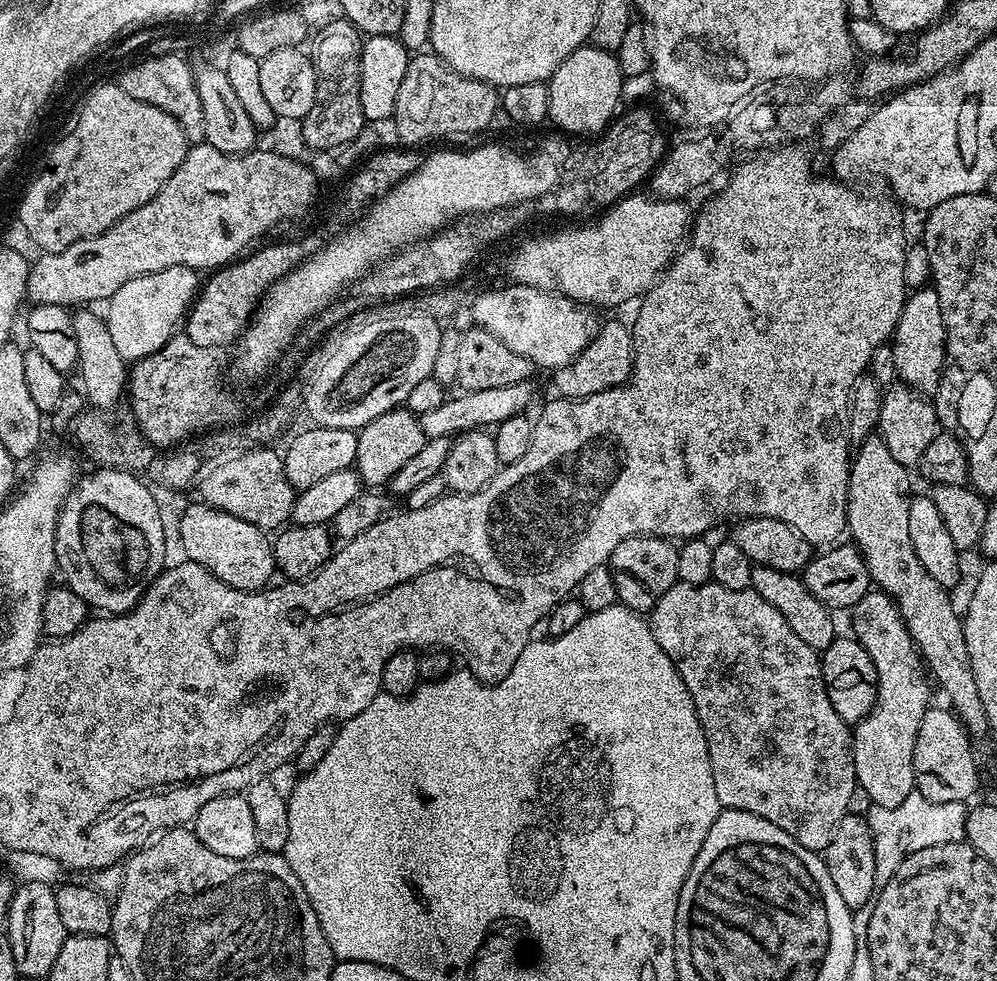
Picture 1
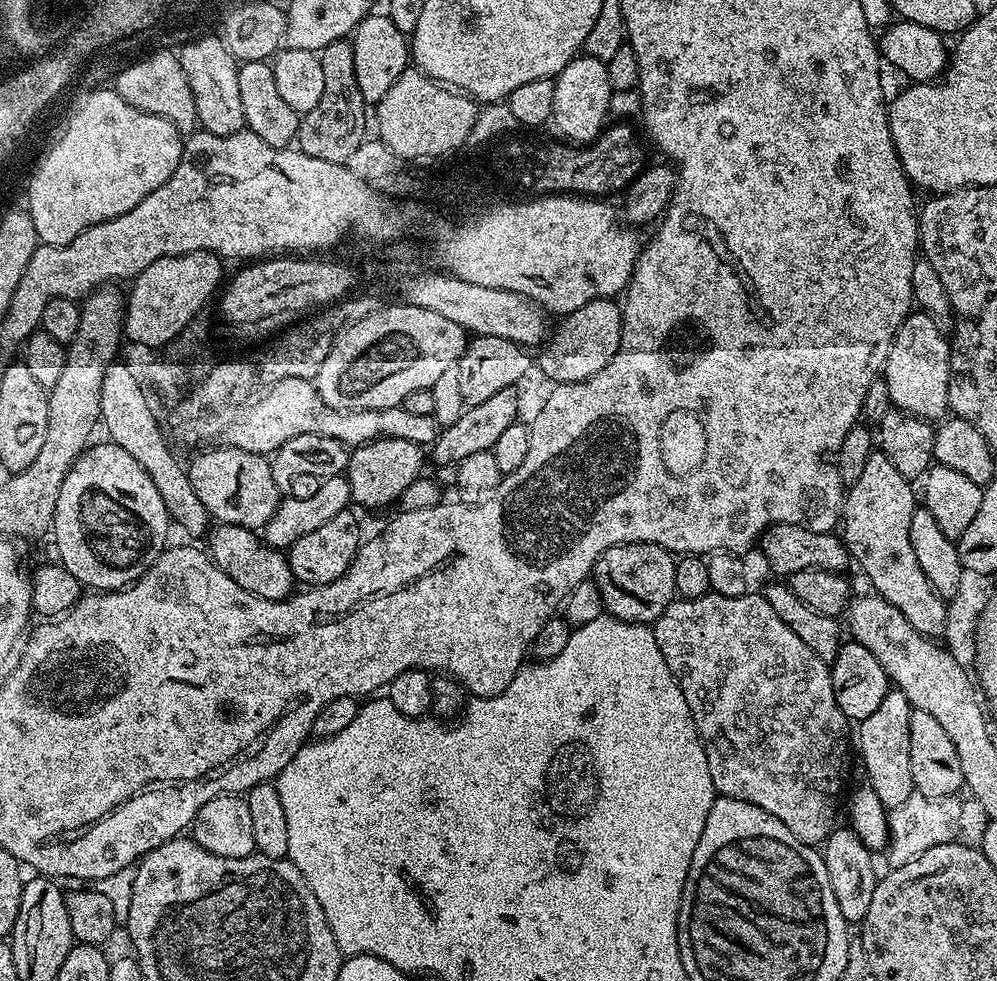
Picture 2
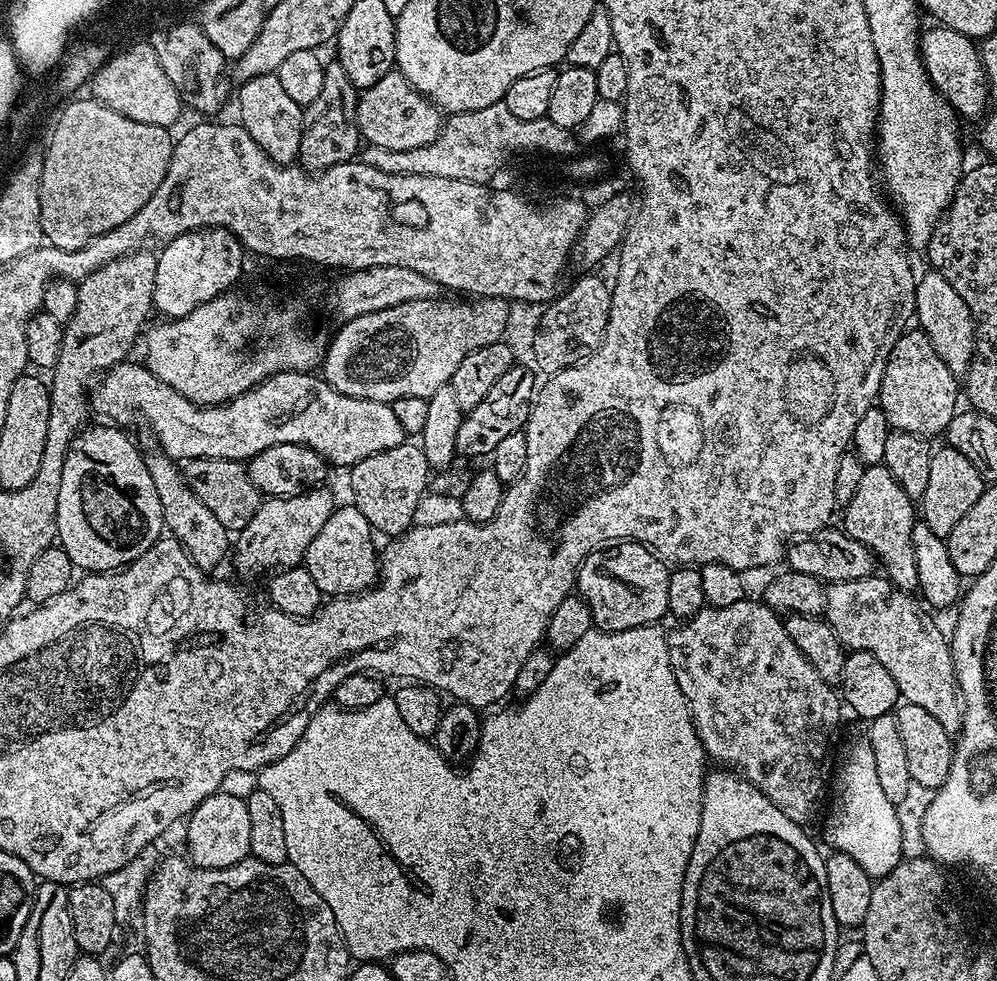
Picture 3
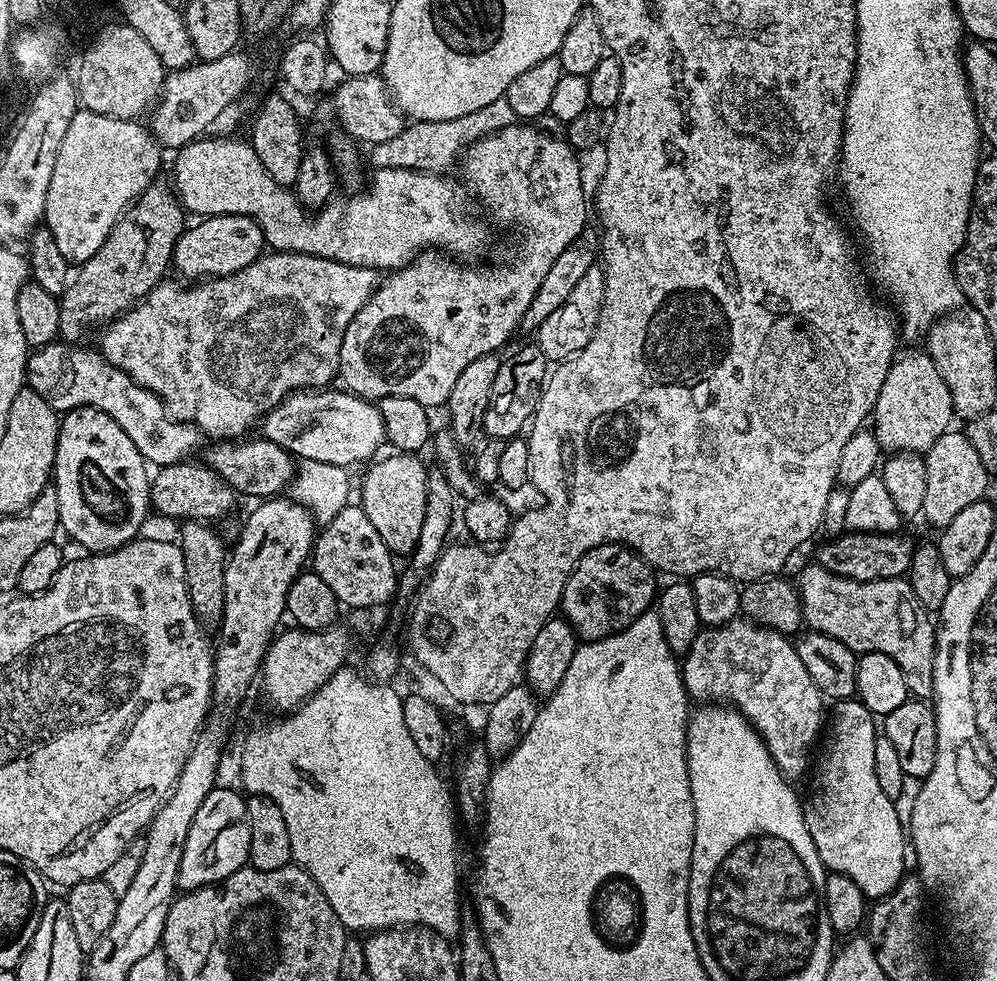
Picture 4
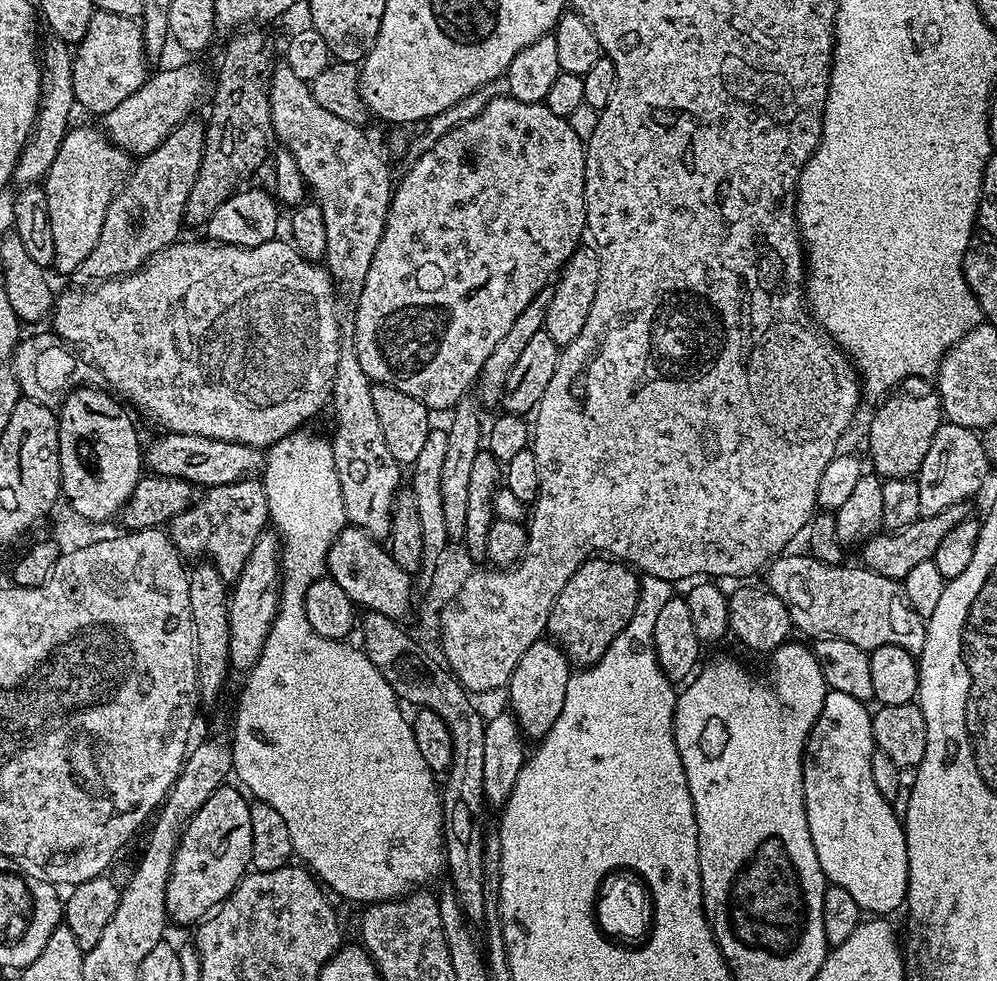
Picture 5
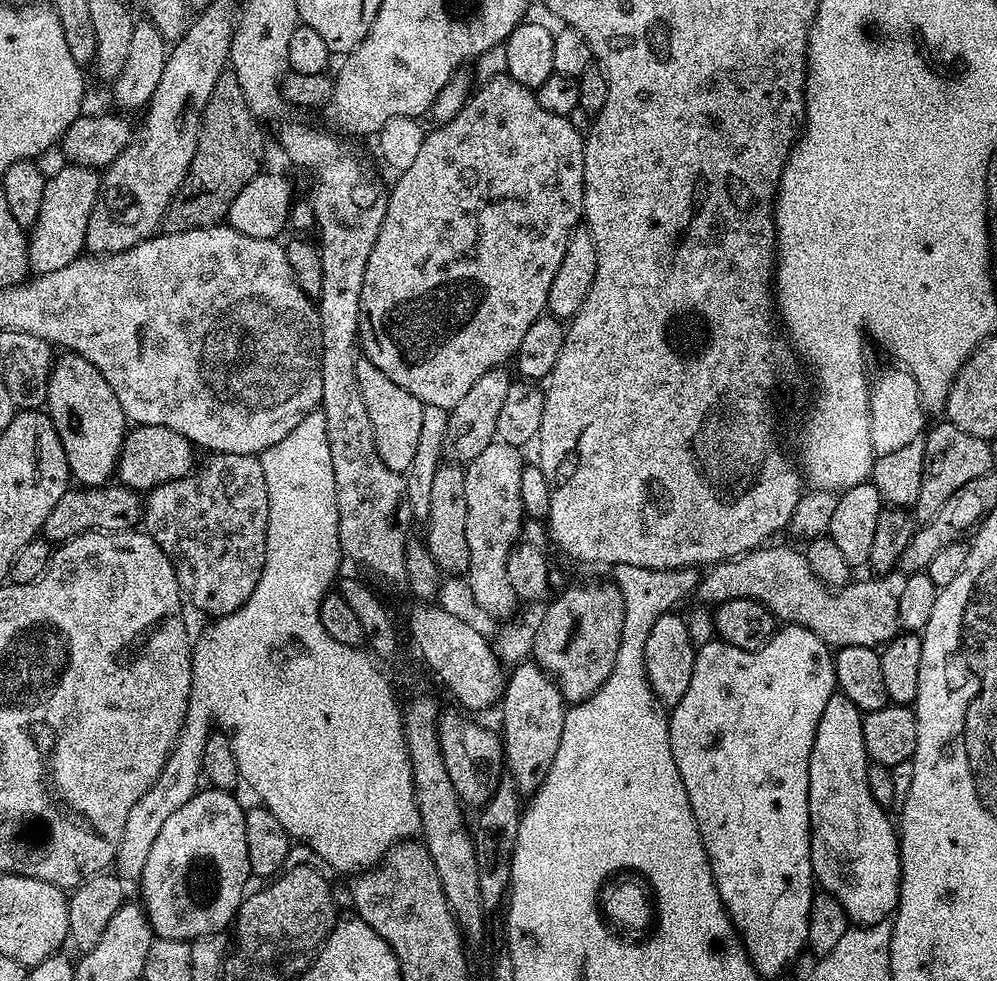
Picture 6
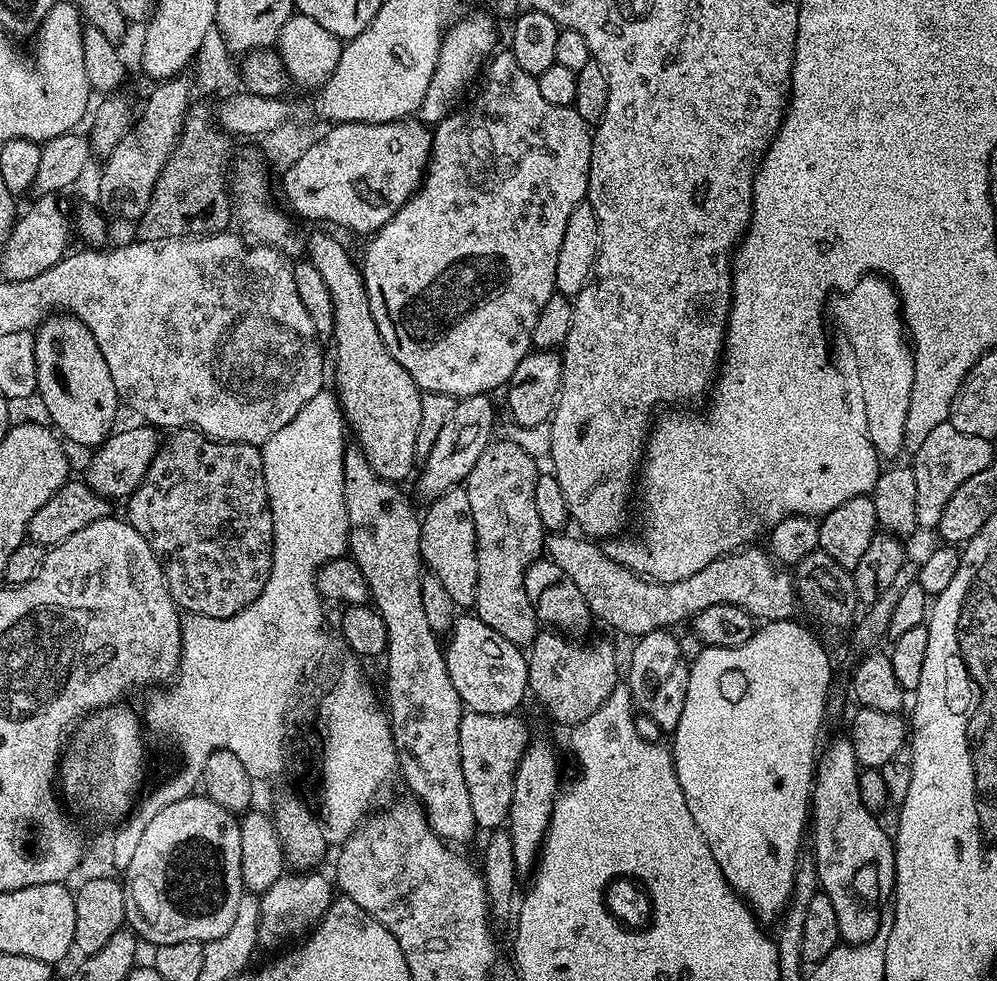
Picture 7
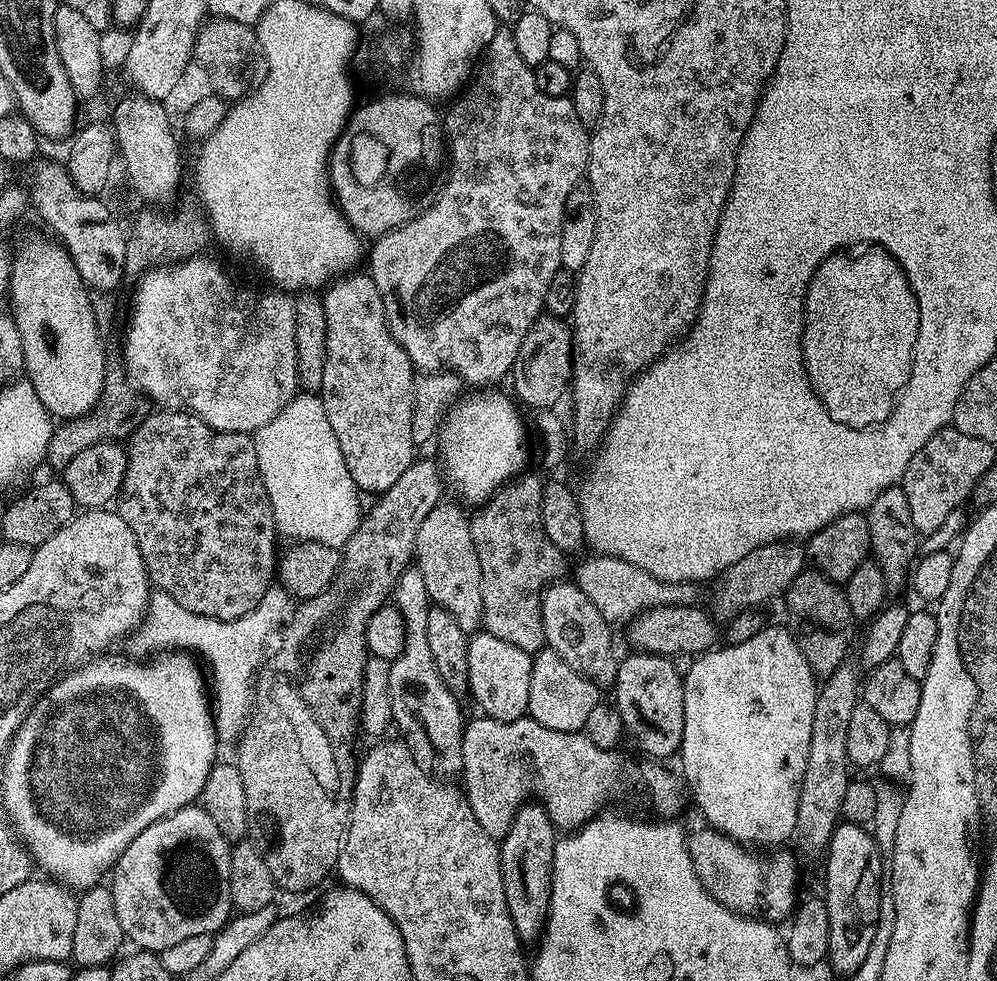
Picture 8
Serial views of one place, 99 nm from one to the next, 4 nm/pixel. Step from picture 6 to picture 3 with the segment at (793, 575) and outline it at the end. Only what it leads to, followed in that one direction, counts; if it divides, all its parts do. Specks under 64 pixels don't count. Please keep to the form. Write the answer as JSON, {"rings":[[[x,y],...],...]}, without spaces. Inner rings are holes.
{"rings":[[[873,574],[858,581],[829,583],[824,593],[826,606],[823,619],[827,620],[834,634],[838,634],[845,649],[874,654],[874,658],[878,658],[878,662],[882,662],[882,666],[890,670],[894,682],[898,682],[901,697],[907,703],[922,706],[922,710],[928,711],[933,718],[938,718],[938,722],[942,722],[948,733],[959,733],[960,724],[964,721],[964,709],[960,688],[956,684],[952,646],[946,632],[927,616],[929,613],[922,607],[921,601],[880,574]]]}

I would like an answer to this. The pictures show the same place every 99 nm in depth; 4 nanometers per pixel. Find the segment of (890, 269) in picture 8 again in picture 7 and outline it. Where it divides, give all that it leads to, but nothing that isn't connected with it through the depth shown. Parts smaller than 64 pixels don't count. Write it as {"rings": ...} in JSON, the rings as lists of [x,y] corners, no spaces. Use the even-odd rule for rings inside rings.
{"rings":[[[876,274],[855,281],[840,295],[835,297],[836,316],[860,367],[858,396],[864,399],[863,423],[876,448],[877,457],[896,456],[906,448],[908,411],[916,381],[916,357],[906,335],[900,296],[887,279]]]}

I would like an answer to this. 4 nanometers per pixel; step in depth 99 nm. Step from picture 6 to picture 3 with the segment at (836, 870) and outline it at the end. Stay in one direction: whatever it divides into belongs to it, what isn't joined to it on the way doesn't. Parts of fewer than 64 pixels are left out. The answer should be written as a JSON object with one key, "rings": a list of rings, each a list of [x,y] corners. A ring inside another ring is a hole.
{"rings":[[[866,738],[856,740],[844,752],[836,777],[830,780],[832,809],[824,820],[824,840],[829,849],[850,854],[862,870],[873,878],[890,874],[902,859],[902,829],[898,826],[896,805],[886,798],[874,763],[874,750]]]}

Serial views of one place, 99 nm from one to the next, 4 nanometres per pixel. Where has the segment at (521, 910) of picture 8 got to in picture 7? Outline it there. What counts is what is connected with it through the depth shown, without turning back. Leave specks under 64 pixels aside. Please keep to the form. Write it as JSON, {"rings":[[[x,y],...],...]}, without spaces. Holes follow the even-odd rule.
{"rings":[[[529,739],[528,748],[516,767],[512,783],[512,797],[508,807],[506,831],[514,846],[514,862],[517,873],[535,869],[544,838],[552,817],[552,804],[555,802],[560,784],[560,764],[556,752],[544,740]]]}

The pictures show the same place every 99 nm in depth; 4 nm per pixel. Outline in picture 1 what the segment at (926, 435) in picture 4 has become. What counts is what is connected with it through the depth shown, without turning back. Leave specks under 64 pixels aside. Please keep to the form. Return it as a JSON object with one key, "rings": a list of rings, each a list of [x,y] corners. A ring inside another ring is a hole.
{"rings":[[[925,286],[909,291],[890,341],[897,377],[921,394],[935,393],[944,374],[945,342],[946,326],[942,322],[942,306],[938,302],[935,287]]]}

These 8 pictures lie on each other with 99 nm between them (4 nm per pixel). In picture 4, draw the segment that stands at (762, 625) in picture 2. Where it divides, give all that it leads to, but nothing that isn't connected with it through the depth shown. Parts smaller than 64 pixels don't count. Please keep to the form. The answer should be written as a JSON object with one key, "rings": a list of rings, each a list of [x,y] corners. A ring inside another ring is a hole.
{"rings":[[[737,618],[716,627],[705,627],[694,638],[690,650],[683,653],[682,675],[684,689],[693,701],[731,706],[743,714],[756,729],[756,733],[764,739],[772,760],[785,777],[800,776],[807,768],[809,771],[808,755],[812,747],[813,752],[817,747],[826,724],[826,697],[818,690],[818,686],[814,686],[814,678],[810,678],[806,666],[802,666],[795,643],[789,637],[754,624],[747,618]]]}

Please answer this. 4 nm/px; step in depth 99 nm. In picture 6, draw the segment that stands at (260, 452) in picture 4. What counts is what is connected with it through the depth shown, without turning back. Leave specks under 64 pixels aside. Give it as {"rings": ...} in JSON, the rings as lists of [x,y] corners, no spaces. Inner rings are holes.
{"rings":[[[137,424],[124,437],[115,475],[119,483],[127,488],[147,494],[160,484],[189,476],[192,469],[197,467],[196,455],[197,449],[182,434],[178,434],[178,430],[170,430],[166,426]]]}

